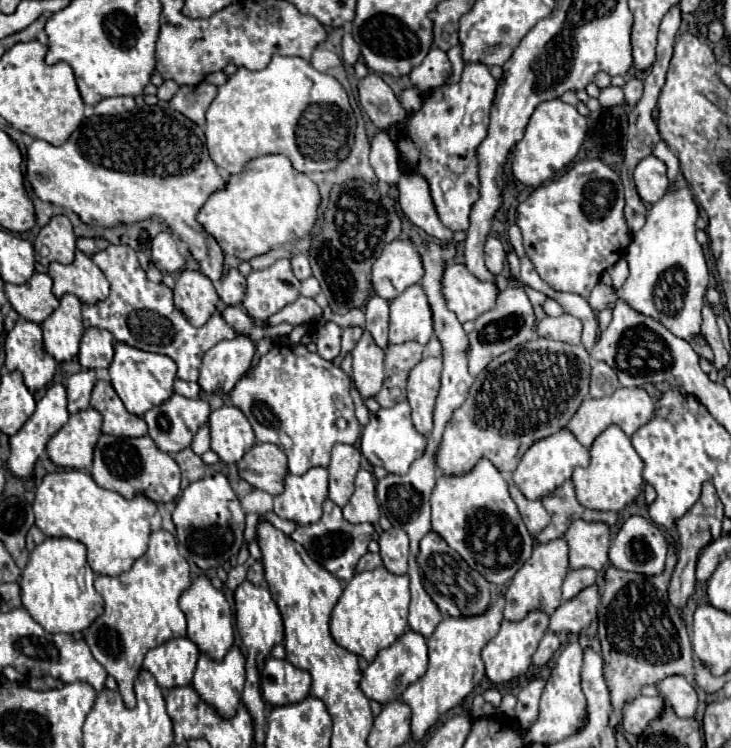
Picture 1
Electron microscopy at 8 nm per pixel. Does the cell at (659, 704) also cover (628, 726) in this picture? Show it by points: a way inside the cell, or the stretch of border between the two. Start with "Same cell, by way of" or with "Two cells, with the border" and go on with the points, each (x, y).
Same cell, by way of (639, 710)

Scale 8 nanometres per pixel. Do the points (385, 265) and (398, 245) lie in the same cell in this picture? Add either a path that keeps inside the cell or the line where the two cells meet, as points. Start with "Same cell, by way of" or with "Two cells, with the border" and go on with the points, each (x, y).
Same cell, by way of (387, 253)

